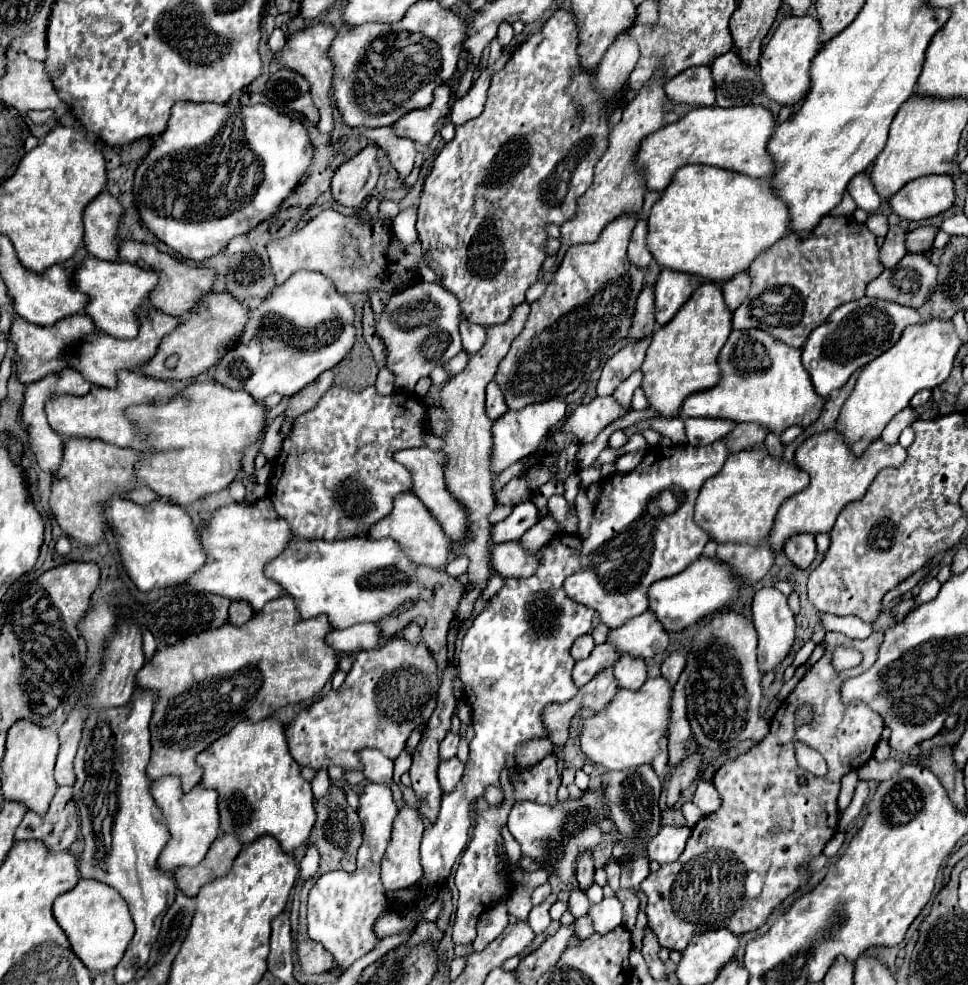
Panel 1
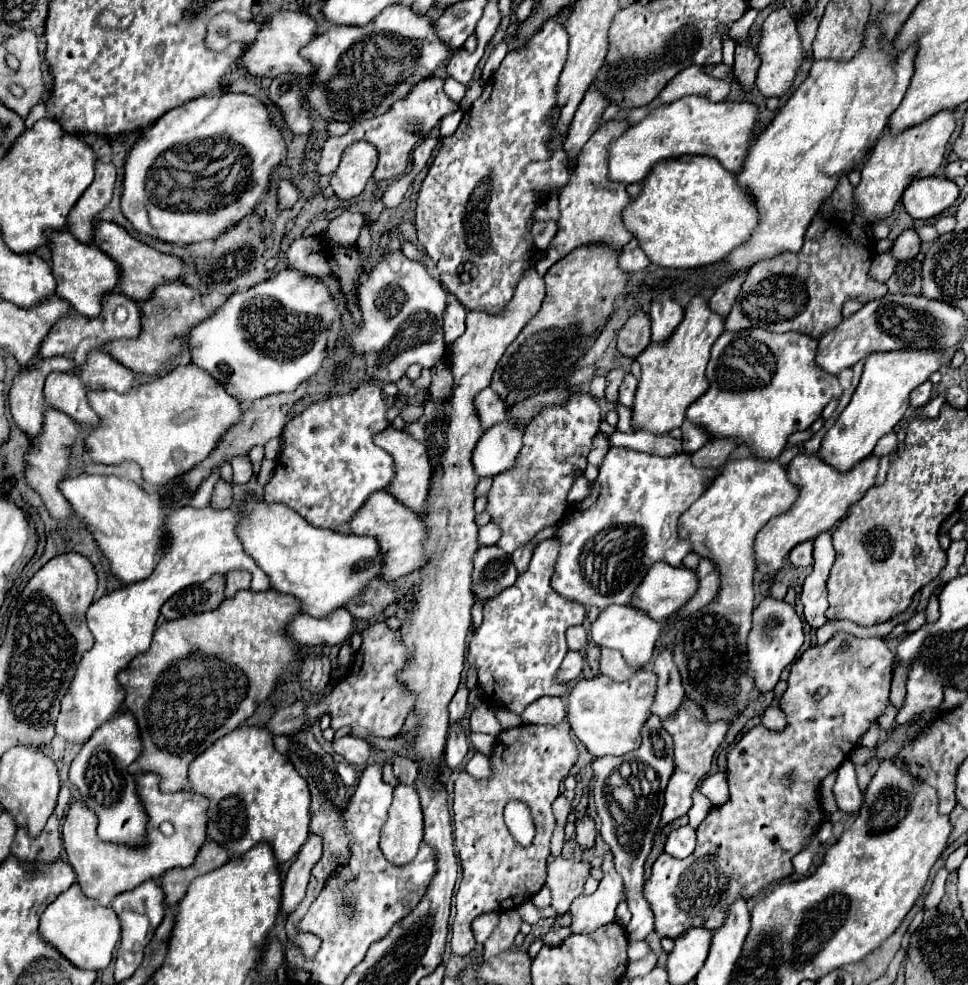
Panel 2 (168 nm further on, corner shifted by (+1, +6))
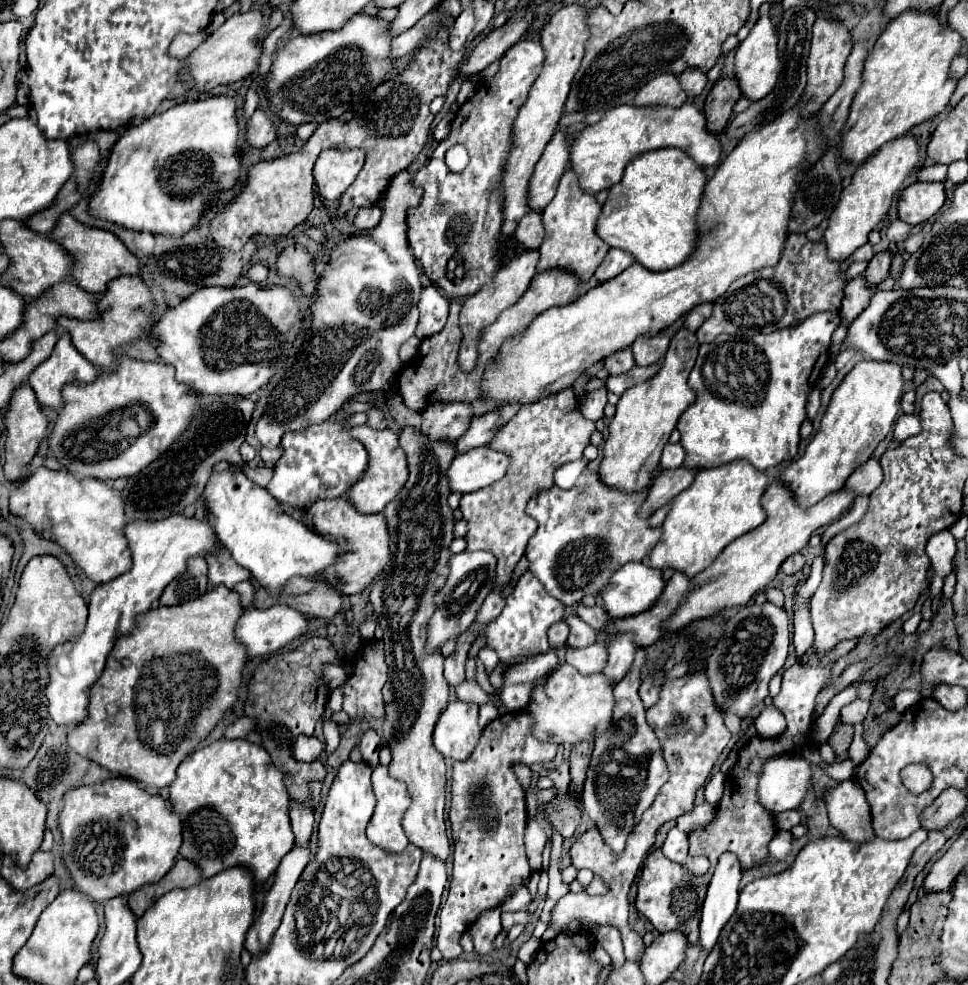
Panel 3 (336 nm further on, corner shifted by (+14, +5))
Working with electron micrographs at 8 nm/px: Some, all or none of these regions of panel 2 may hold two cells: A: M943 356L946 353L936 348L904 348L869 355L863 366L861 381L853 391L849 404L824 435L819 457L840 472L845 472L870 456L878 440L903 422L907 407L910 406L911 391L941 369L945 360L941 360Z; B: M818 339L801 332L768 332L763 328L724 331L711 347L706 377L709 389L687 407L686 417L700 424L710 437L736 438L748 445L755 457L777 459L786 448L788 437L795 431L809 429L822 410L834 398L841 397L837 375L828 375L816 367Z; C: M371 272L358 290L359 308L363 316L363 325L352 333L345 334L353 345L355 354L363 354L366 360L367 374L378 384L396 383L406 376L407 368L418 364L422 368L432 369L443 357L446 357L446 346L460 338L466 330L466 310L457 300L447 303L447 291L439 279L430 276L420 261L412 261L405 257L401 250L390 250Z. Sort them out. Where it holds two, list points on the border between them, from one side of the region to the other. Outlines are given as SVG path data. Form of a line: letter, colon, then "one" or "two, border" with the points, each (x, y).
A: one
B: one
C: two, border (448, 304), (445, 309), (442, 325), (443, 338), (447, 344)

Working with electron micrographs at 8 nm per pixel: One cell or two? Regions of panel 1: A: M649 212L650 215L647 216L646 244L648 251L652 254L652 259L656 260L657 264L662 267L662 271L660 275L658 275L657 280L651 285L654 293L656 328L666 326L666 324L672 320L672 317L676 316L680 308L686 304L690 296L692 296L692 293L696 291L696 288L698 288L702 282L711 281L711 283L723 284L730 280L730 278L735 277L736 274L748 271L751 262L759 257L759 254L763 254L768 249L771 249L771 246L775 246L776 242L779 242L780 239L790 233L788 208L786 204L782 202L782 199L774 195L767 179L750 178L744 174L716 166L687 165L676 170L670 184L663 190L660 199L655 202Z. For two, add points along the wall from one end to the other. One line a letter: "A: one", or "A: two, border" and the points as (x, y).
A: two, border (662, 269), (667, 267), (676, 271), (691, 273), (702, 281)

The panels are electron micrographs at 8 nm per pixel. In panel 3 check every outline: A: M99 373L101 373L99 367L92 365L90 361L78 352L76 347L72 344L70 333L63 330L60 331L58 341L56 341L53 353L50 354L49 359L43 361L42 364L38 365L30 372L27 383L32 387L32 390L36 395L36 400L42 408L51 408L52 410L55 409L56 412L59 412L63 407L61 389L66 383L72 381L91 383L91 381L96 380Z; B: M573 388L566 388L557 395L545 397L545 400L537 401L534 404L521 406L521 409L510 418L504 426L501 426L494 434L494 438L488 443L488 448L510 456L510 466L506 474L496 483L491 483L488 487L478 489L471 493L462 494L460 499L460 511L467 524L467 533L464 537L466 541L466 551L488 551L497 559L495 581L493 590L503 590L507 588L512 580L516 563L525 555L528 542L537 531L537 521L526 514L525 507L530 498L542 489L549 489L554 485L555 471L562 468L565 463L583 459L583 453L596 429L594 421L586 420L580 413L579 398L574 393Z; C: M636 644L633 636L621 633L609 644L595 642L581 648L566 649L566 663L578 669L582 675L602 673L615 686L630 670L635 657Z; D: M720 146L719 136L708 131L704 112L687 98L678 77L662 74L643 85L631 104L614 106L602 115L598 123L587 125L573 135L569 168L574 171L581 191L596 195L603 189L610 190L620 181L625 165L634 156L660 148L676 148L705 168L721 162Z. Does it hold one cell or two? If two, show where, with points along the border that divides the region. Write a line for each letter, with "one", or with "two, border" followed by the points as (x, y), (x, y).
A: one
B: one
C: two, border (607, 644), (607, 660), (601, 672)
D: two, border (689, 100), (679, 106), (636, 106), (631, 104)

